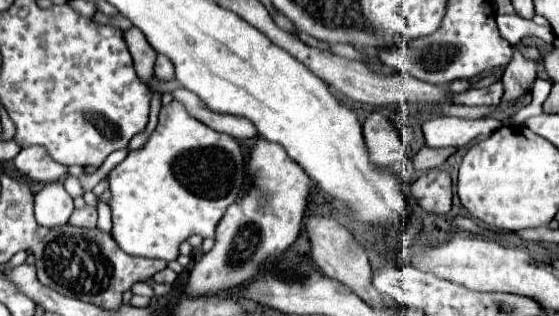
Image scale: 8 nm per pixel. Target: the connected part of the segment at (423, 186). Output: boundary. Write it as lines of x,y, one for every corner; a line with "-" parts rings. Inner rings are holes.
429,170
411,186
411,194
427,212
447,214
451,210
451,176
445,170

